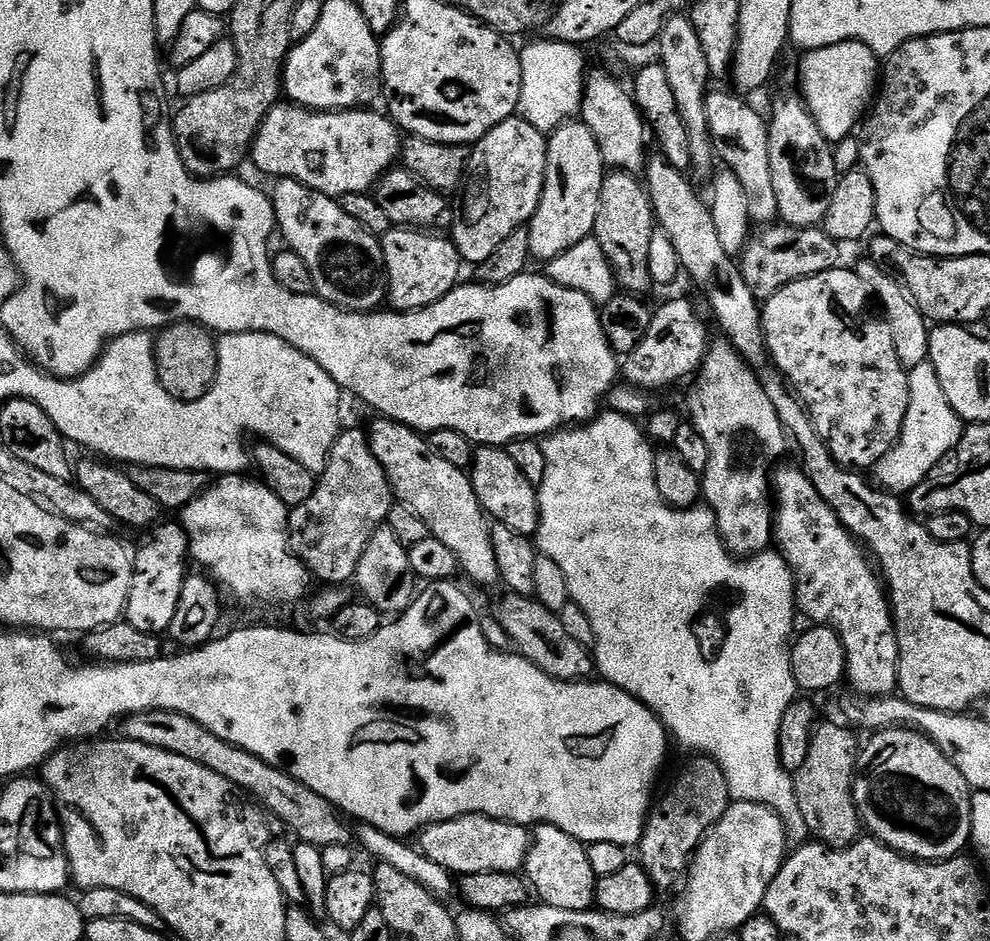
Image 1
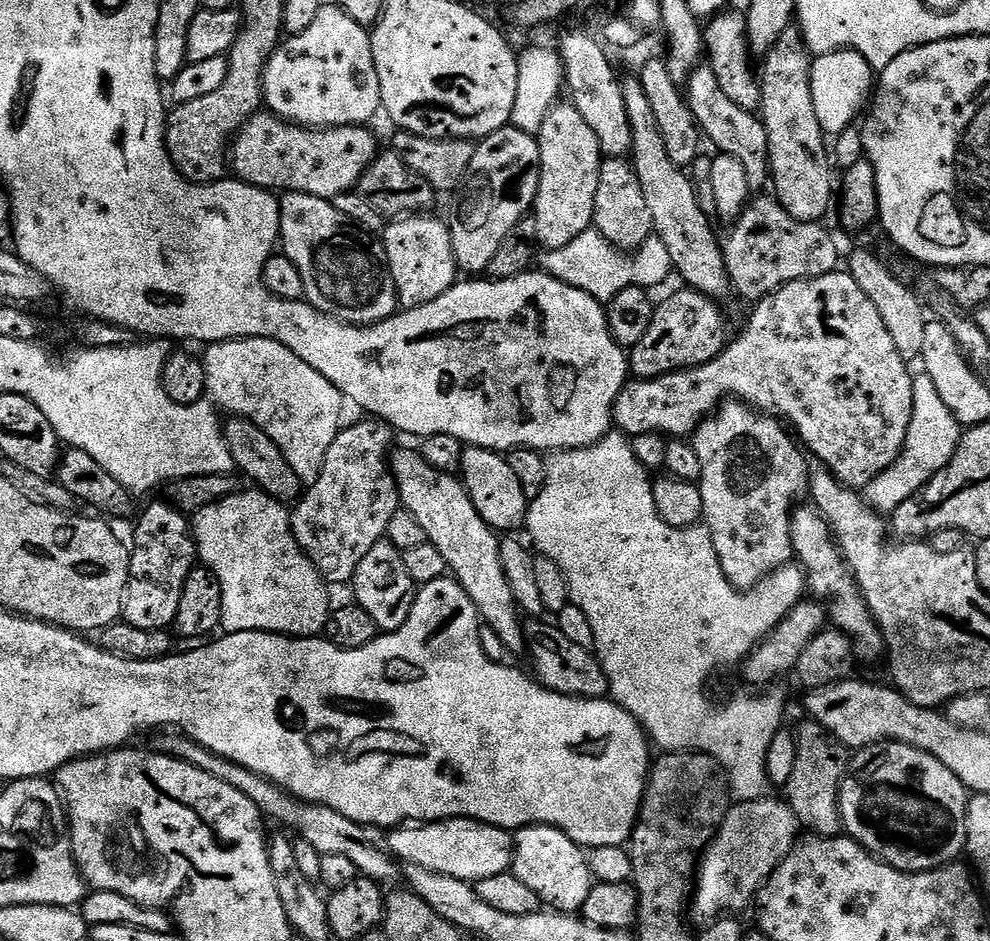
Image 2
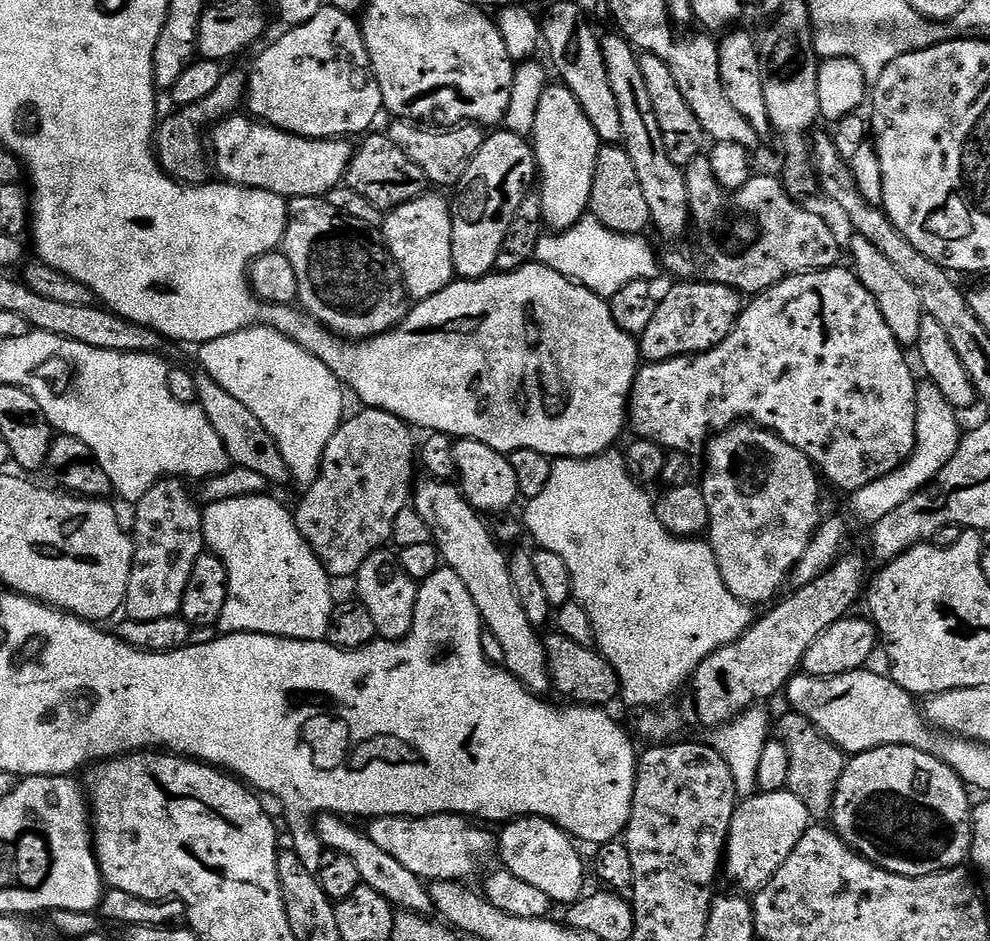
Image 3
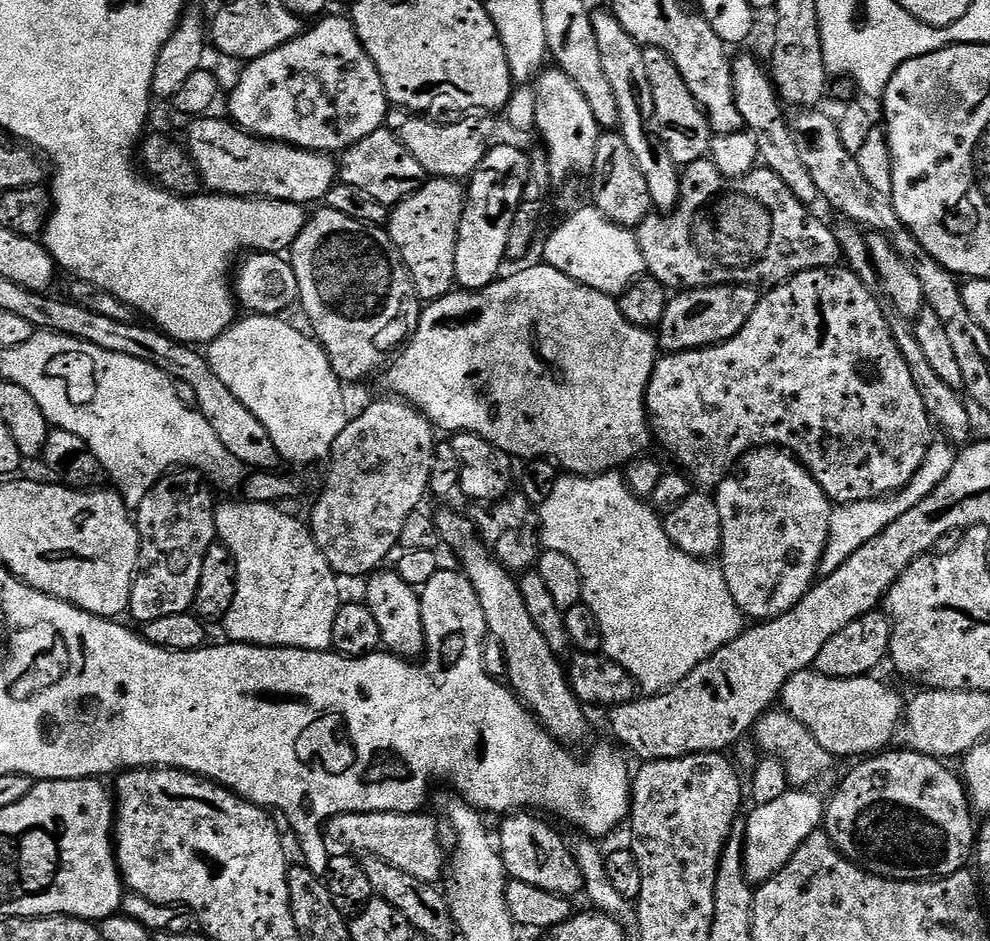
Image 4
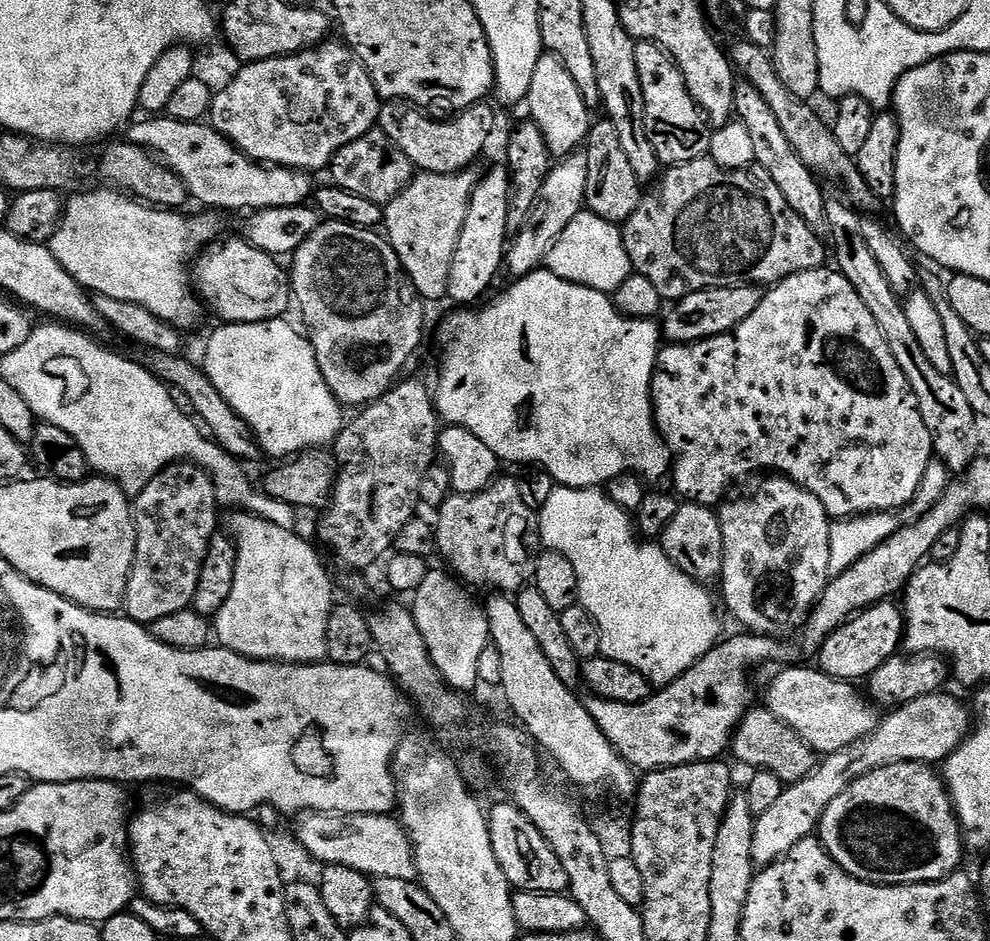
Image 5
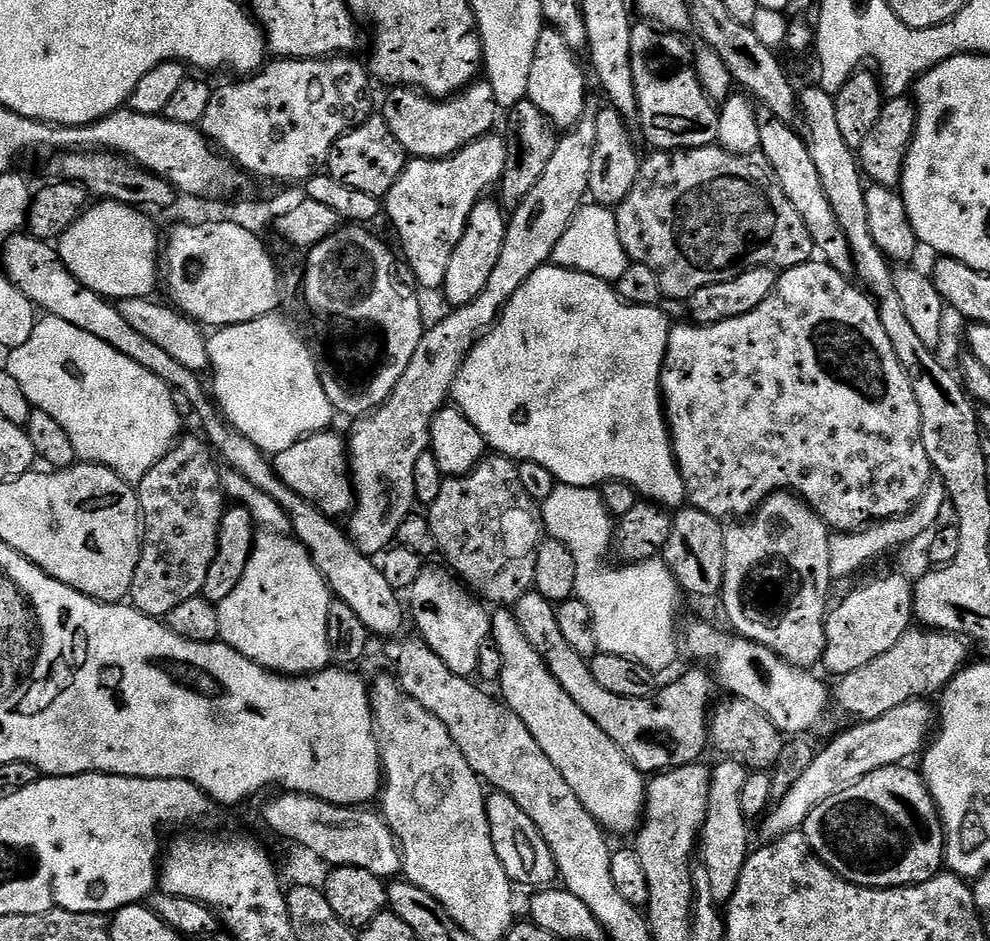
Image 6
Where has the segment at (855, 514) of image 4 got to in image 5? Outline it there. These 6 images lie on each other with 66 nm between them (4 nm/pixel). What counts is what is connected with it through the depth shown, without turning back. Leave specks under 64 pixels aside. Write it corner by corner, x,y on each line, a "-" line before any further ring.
933,462
929,464
912,503
907,504
904,508
897,508
890,512
868,512
865,516
837,519
830,530
830,573
839,574
850,570
850,566
854,566
854,562
858,562
858,558
870,554
870,550
874,550
874,546
886,542
886,538
890,538
890,534
914,523
918,518
922,518
922,514
929,512
938,502
938,498
942,498
949,483
948,467
942,463

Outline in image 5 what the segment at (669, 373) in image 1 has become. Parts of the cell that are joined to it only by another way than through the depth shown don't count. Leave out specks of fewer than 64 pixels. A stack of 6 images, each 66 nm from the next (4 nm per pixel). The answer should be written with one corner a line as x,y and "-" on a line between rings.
734,284
727,288
698,288
689,291
675,301
672,313
662,320
662,336
674,344
692,344
695,340
705,340
720,336
739,326
760,305
761,289
755,284

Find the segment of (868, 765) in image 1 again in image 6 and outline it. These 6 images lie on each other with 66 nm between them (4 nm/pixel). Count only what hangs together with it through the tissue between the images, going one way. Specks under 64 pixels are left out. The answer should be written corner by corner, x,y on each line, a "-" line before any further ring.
891,764
885,768
874,770
870,774
866,774
866,778
862,778
854,786
850,786
846,790
842,790
838,794
834,794
834,798
826,798
826,802
818,805
810,814
810,818
806,818
802,829
806,842
812,848
812,853
822,861
826,866
830,866
830,870
834,870
836,876
841,876
846,882
857,884
860,888
907,888
909,884
921,884
930,878
941,875
944,863
944,824
940,821
940,812
936,808
934,798
930,794
930,790
926,786
923,775
919,771
916,772
912,766
904,764

